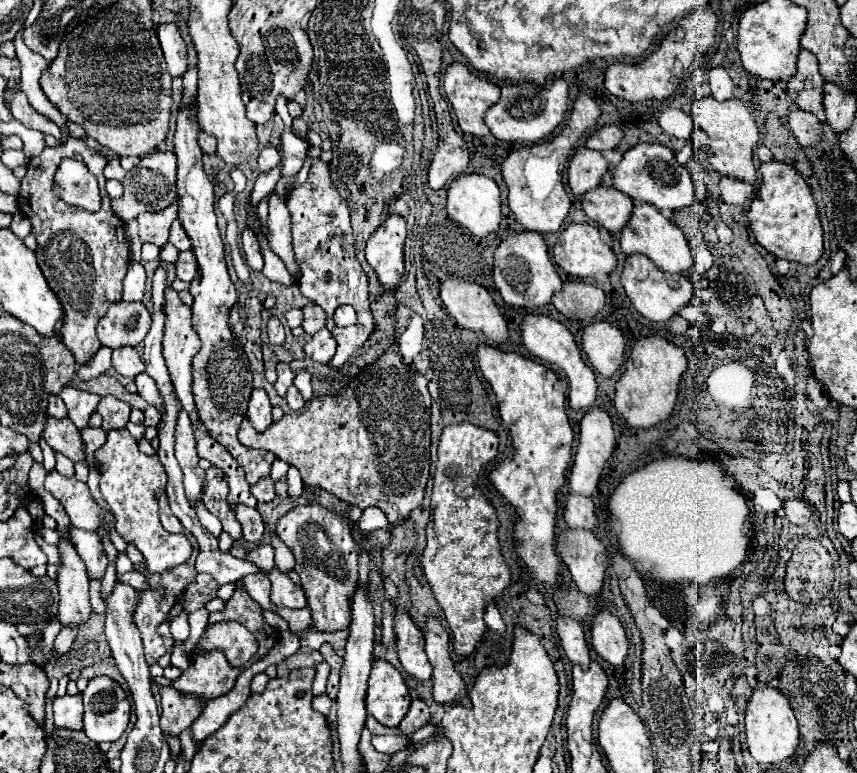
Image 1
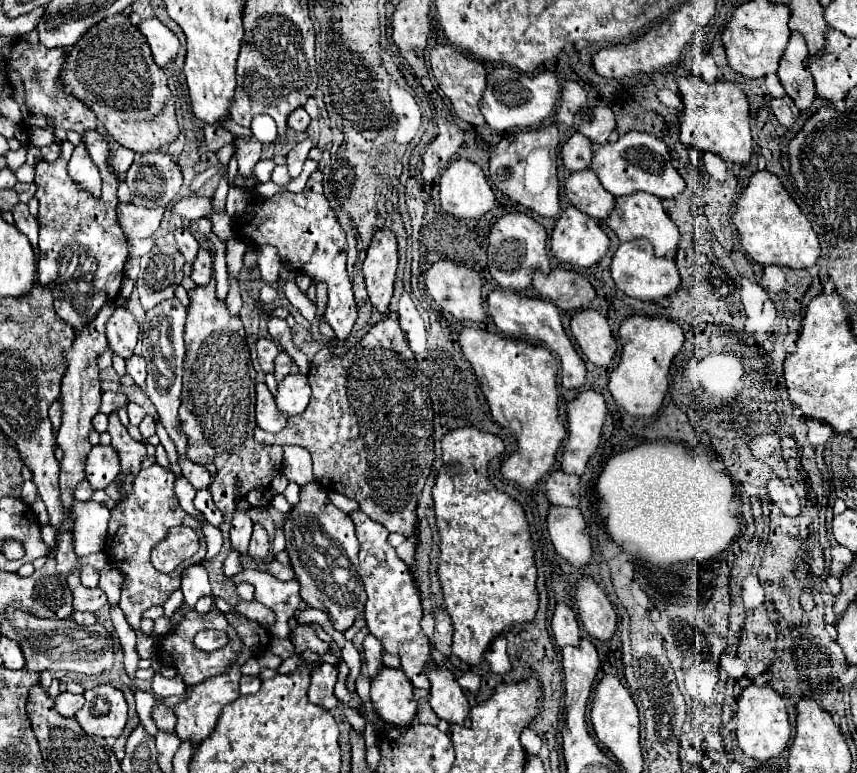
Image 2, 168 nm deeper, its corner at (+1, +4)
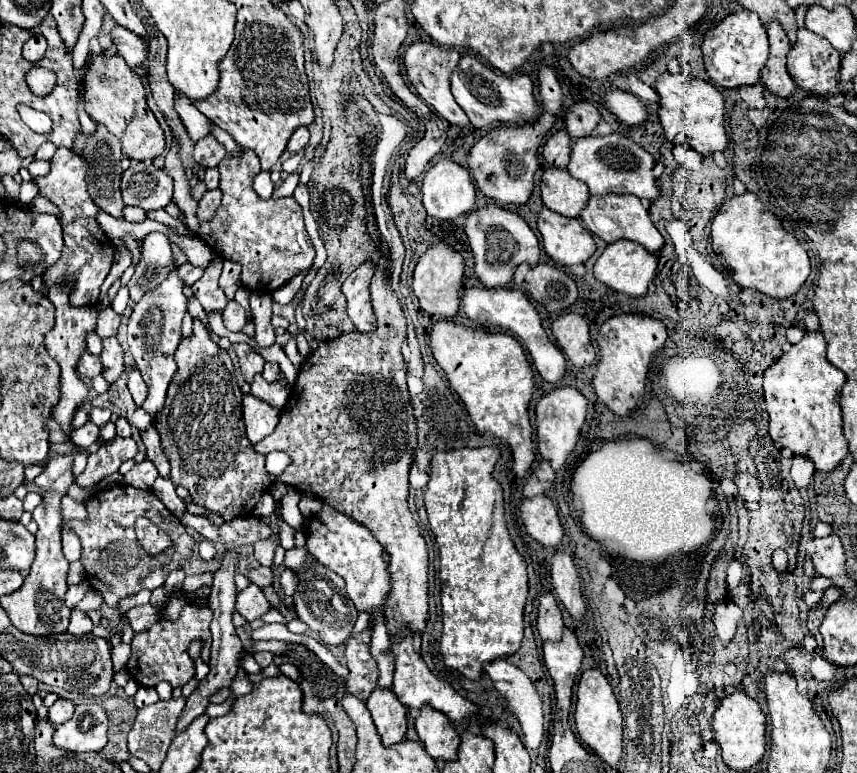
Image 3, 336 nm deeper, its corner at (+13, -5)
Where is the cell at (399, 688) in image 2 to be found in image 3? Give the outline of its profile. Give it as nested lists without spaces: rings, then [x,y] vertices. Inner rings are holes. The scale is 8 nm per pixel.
[[[375,688],[367,700],[367,708],[373,716],[377,732],[385,746],[397,744],[407,732],[407,708],[397,700],[393,690]]]

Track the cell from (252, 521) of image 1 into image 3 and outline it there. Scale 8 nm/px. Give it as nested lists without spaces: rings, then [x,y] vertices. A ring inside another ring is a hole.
[[[257,566],[257,568],[251,568],[251,570],[249,570],[247,578],[249,578],[253,584],[265,588],[265,586],[271,586],[271,582],[273,582],[273,572],[271,572],[271,568]]]

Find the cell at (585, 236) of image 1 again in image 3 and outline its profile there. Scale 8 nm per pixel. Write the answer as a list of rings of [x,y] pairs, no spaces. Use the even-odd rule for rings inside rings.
[[[543,208],[537,228],[547,256],[557,266],[583,264],[595,252],[593,236],[575,218],[565,218],[549,208]]]

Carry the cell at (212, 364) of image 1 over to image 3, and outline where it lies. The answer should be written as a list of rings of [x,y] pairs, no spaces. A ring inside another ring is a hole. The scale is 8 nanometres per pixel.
[[[195,318],[191,336],[185,336],[175,352],[175,362],[177,372],[171,380],[171,388],[167,390],[165,408],[159,414],[161,418],[155,420],[157,432],[161,436],[161,446],[171,464],[171,482],[175,486],[187,488],[195,504],[221,514],[227,522],[233,516],[247,516],[253,512],[261,494],[275,484],[275,478],[265,470],[265,456],[257,454],[247,440],[241,410],[243,394],[235,378],[229,350],[221,350],[217,342],[211,340],[207,326]]]

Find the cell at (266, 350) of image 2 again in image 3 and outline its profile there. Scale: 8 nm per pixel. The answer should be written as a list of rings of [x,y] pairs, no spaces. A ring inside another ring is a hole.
[[[235,344],[235,352],[237,352],[237,358],[239,358],[241,372],[243,372],[245,380],[251,384],[255,374],[261,374],[265,360],[257,352],[253,352],[253,348],[249,344]]]

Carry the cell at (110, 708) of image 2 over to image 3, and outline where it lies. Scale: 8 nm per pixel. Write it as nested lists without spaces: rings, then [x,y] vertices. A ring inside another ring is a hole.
[[[97,702],[77,704],[71,720],[57,726],[53,742],[69,752],[99,752],[107,744],[107,712]]]

